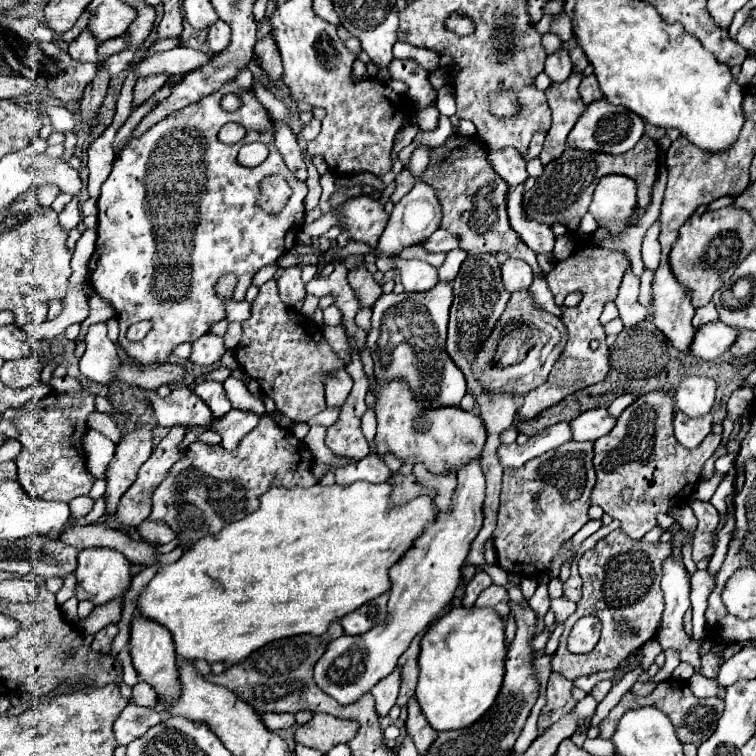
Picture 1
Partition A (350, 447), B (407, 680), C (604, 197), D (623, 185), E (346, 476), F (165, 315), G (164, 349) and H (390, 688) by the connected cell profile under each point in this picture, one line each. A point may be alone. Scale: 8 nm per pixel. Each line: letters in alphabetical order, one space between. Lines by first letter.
A
B
C D
E
F G
H

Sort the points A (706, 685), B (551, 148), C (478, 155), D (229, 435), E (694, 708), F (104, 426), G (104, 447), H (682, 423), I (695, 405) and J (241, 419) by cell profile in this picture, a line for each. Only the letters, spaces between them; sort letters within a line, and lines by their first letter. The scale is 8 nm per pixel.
A
B
C
D J
E
F
G
H
I

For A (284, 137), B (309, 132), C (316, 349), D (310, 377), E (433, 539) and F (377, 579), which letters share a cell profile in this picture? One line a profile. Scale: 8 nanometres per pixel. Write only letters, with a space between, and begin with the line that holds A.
A
B
C D
E
F

